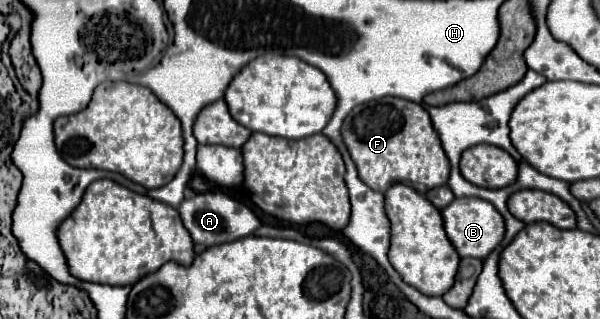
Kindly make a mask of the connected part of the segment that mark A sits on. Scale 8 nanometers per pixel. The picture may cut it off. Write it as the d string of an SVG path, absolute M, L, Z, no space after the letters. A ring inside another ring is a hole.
M206 191L206 193L198 193L186 201L182 201L178 205L178 213L180 219L184 223L184 227L188 229L192 241L202 243L206 247L210 245L220 245L220 243L228 243L228 241L236 241L240 237L252 235L258 227L260 221L258 217L252 213L250 207L246 207L244 203L228 197L222 191Z

